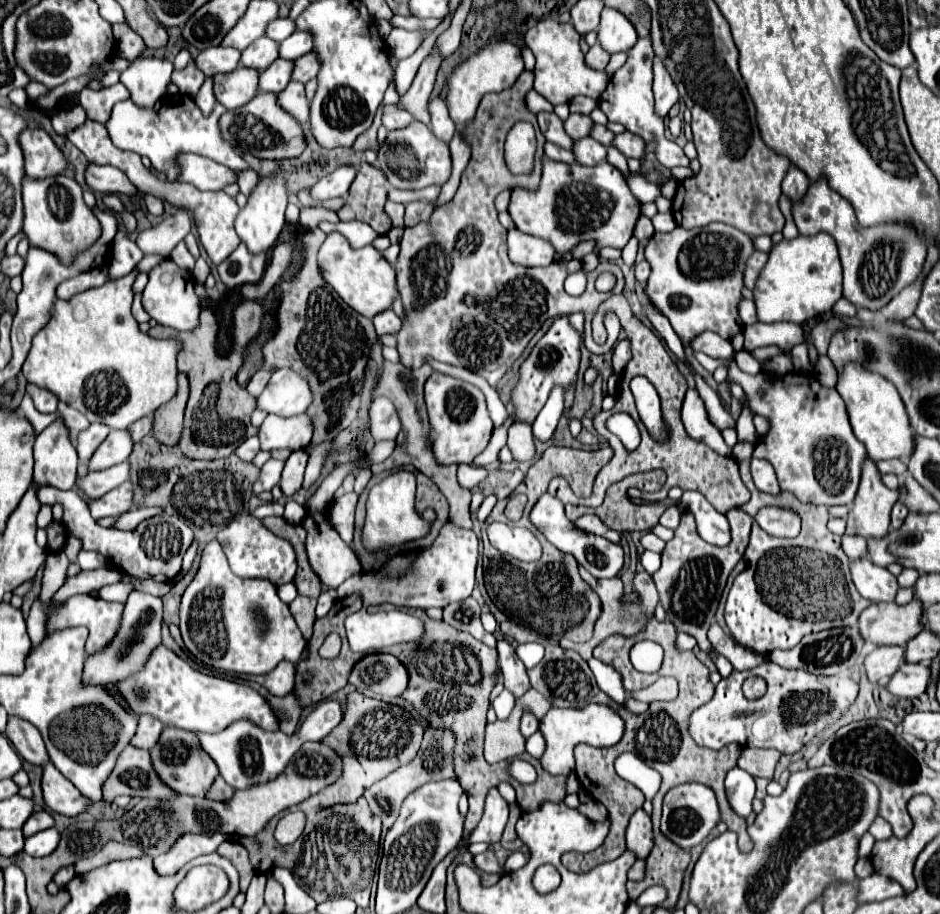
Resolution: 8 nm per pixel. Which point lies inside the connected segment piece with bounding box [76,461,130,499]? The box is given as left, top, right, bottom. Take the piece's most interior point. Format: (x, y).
(97, 483)

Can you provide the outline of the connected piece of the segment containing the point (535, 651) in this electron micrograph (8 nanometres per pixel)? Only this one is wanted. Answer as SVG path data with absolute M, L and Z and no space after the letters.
M525 643L516 648L516 654L527 669L535 667L544 656L544 647L539 644Z

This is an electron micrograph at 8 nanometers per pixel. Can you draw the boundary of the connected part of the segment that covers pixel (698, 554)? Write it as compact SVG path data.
M730 509L726 513L726 519L730 519L732 541L726 547L716 547L700 539L694 516L688 511L684 512L680 527L674 531L674 539L670 539L666 543L666 549L662 551L662 567L652 575L660 593L660 603L666 609L666 617L676 625L676 629L692 635L698 641L700 649L712 657L722 677L728 677L732 673L732 663L726 657L712 651L712 645L706 633L710 623L714 621L714 611L718 607L726 579L746 551L750 527L754 521L742 509Z

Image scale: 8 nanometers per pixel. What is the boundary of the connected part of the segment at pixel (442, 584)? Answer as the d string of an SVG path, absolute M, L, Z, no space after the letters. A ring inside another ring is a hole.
M446 523L432 543L432 547L420 551L410 573L400 581L388 581L382 573L358 573L356 577L346 579L336 591L344 599L352 593L360 593L364 607L372 603L392 603L396 607L440 607L444 609L450 603L466 599L476 585L476 565L478 565L478 537L474 531L460 529L452 523Z

